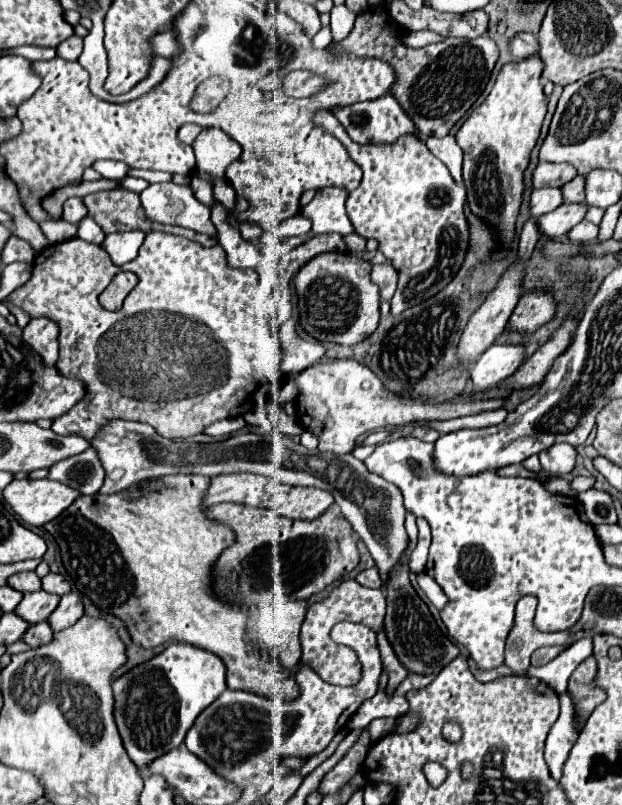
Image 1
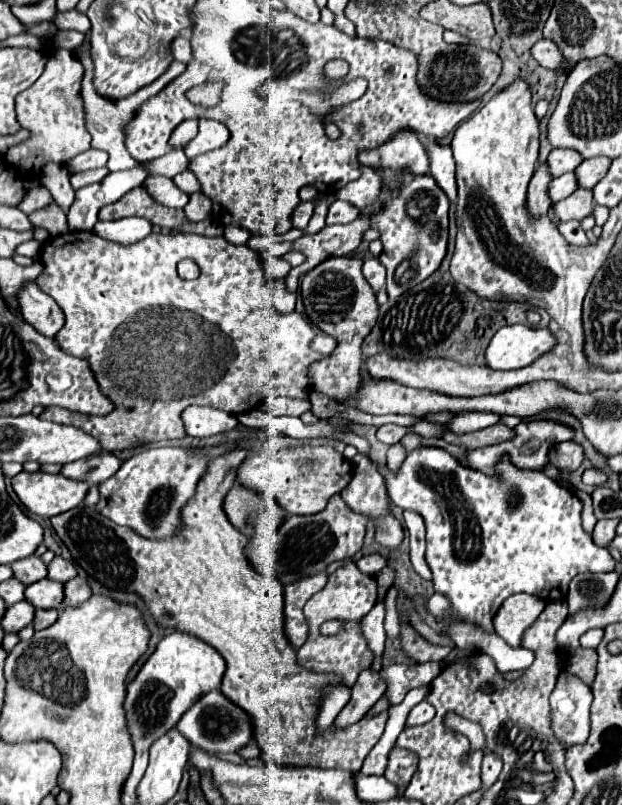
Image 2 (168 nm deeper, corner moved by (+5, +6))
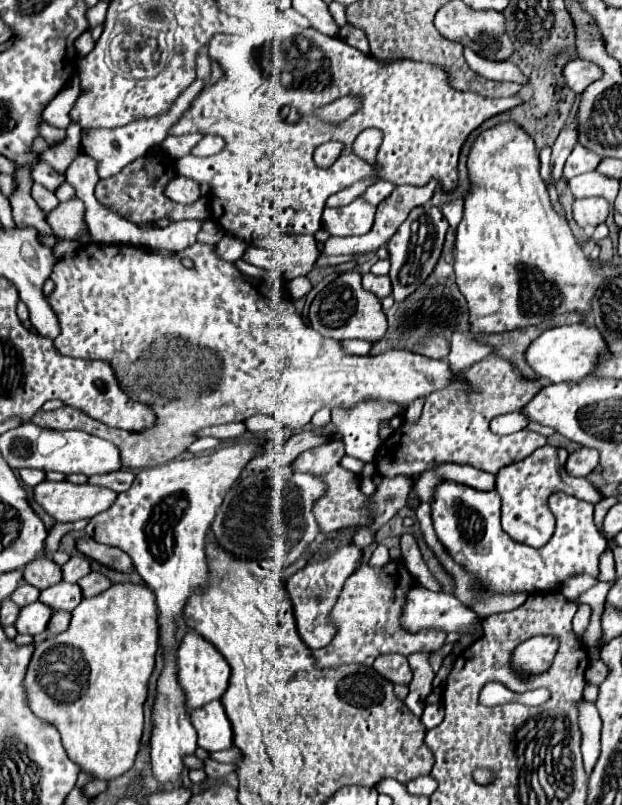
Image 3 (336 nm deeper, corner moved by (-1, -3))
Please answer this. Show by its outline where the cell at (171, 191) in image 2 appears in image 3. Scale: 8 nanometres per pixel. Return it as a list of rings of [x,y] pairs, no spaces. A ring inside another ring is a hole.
[[[173,177],[167,187],[165,187],[165,195],[169,199],[173,199],[175,203],[181,203],[181,205],[191,205],[195,203],[199,197],[201,197],[201,189],[195,181],[187,179],[187,177]]]

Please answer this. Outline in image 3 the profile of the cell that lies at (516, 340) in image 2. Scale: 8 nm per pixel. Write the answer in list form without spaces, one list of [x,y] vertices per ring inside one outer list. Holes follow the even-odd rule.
[[[563,325],[543,331],[525,351],[527,365],[547,381],[581,381],[587,373],[595,369],[599,353],[605,349],[601,333],[593,325]]]

